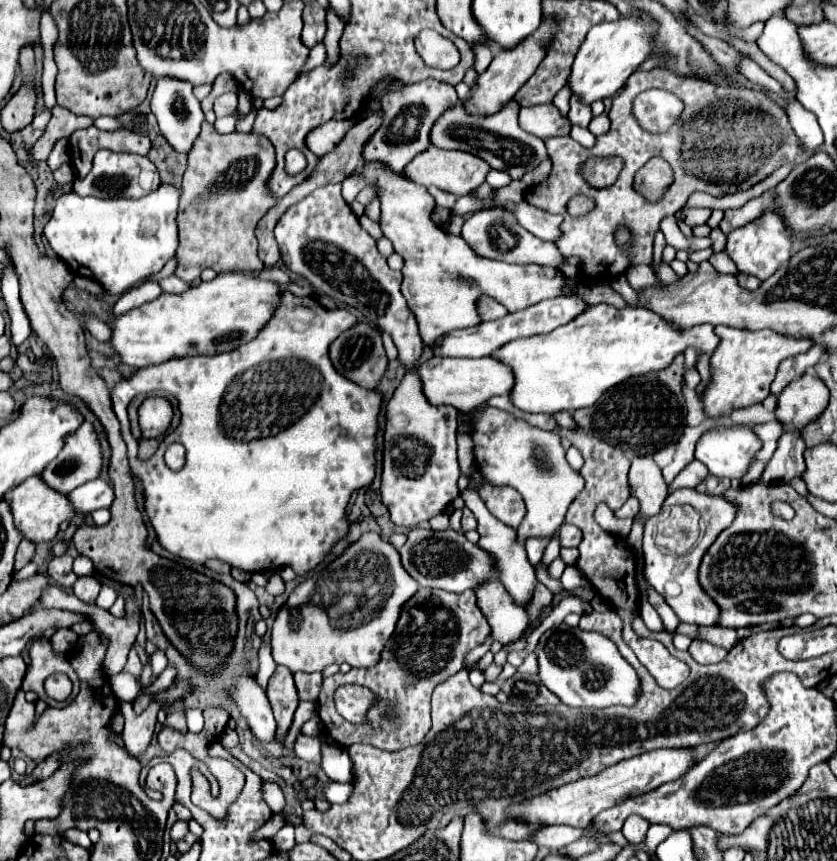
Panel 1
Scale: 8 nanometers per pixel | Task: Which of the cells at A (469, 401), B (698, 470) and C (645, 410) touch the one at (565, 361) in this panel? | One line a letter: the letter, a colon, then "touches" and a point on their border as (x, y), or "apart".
A: touches (509, 367)
B: apart
C: touches (660, 369)

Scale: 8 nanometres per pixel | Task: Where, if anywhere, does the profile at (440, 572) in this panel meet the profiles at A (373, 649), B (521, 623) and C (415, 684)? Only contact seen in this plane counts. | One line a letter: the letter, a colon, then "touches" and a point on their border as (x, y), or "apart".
A: touches (407, 571)
B: touches (484, 581)
C: touches (446, 590)

